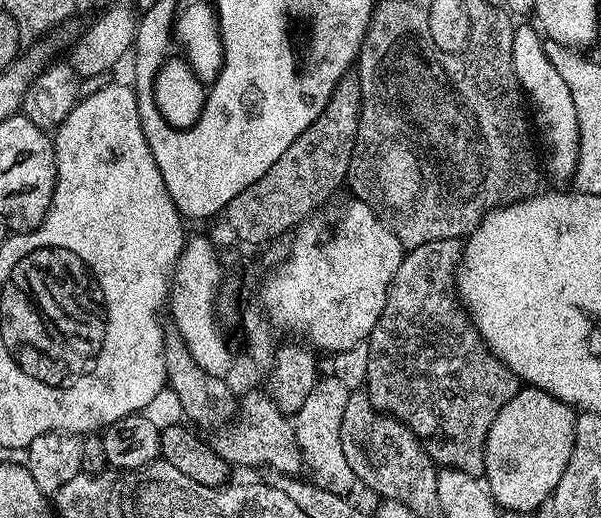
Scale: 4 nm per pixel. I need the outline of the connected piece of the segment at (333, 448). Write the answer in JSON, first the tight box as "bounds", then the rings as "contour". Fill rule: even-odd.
{"bounds":[293,374,357,495],"contour":[[[332,374],[320,377],[304,401],[303,408],[297,411],[293,422],[296,447],[298,444],[306,464],[316,476],[314,479],[325,488],[342,495],[350,493],[349,490],[357,484],[354,472],[343,453],[342,441],[339,440],[343,409],[350,393]]]}

